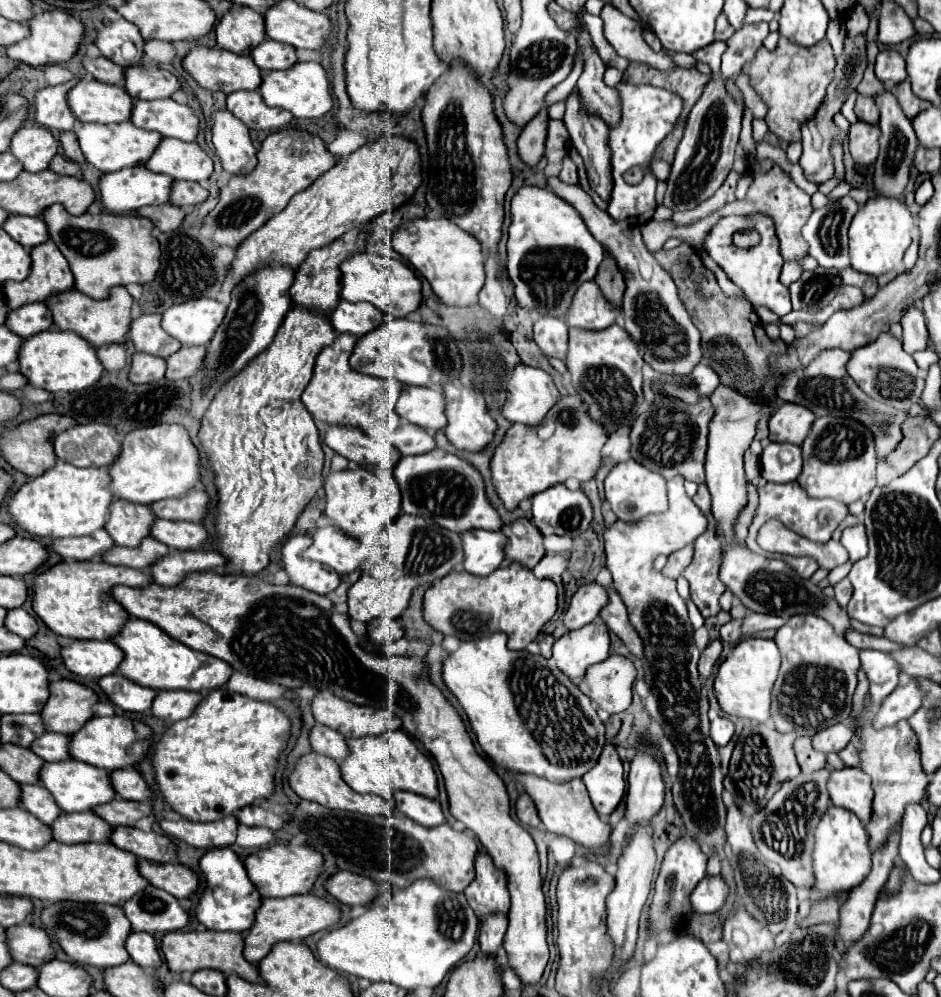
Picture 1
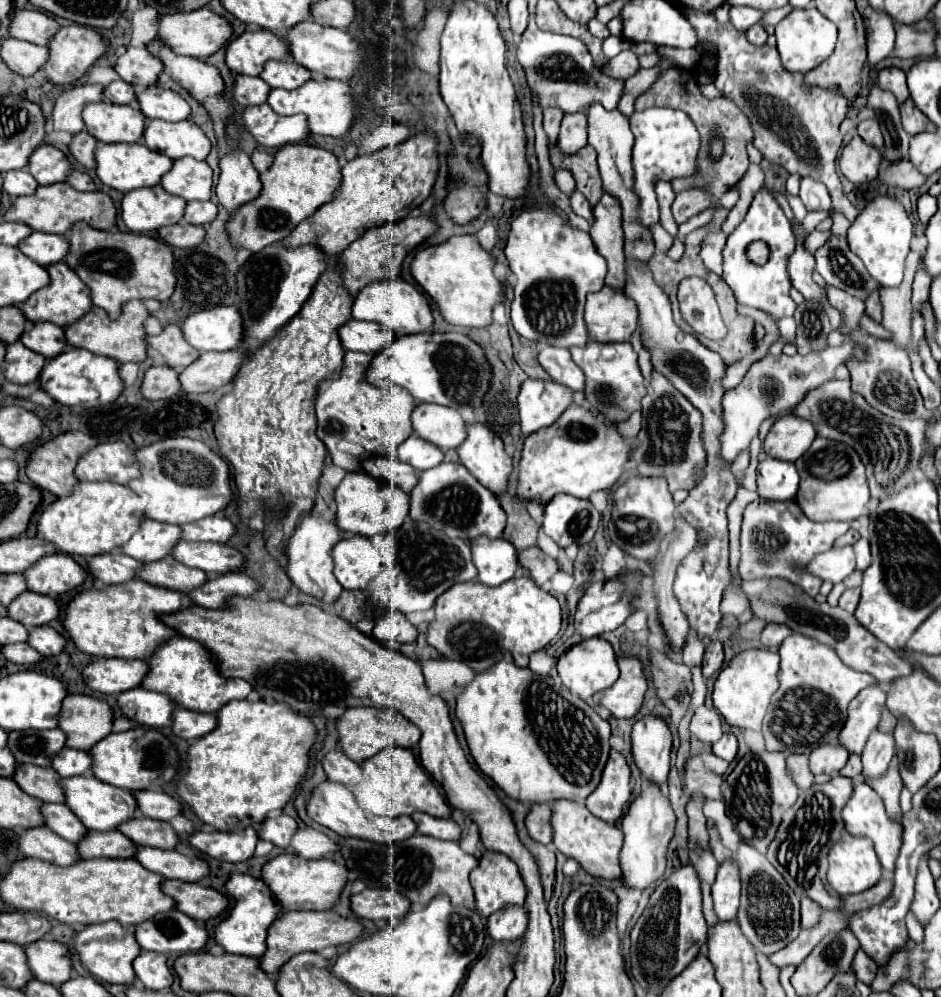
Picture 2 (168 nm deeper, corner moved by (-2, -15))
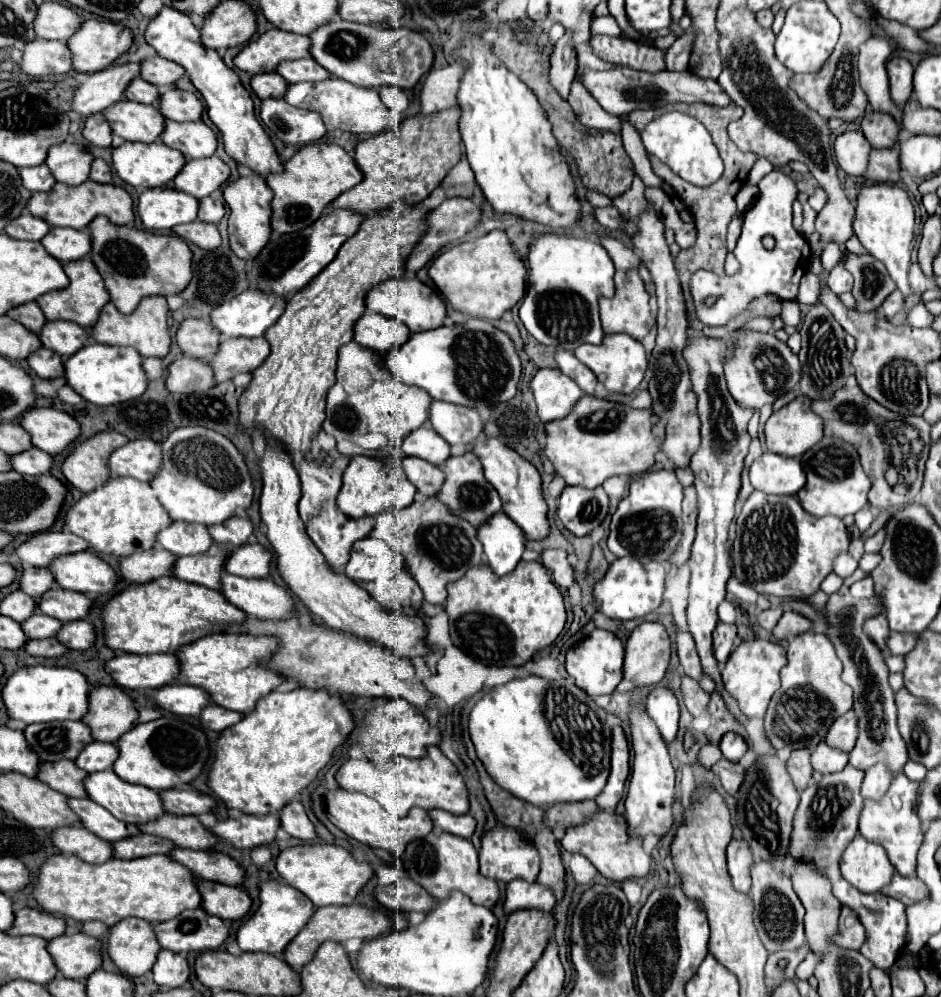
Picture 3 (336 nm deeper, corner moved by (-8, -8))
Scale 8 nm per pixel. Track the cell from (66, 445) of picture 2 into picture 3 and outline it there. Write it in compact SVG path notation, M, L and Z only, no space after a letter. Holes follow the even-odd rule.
M100 432L84 442L76 442L74 450L62 464L62 472L72 486L82 492L92 492L110 478L108 456L124 446L128 438L118 432Z

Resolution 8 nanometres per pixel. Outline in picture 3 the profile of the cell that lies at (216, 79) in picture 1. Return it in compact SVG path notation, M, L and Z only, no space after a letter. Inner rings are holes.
M278 72L274 74L256 74L252 76L252 90L256 92L256 96L260 100L266 100L266 98L284 98L286 94L286 88L288 88L288 82L278 76Z

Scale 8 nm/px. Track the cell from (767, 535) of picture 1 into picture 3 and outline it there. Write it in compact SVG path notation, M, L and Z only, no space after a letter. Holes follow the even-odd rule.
M844 552L844 554L840 554L840 556L836 558L836 562L834 562L834 572L836 572L840 578L848 578L848 576L856 570L856 566L858 566L858 562L856 562L848 552Z

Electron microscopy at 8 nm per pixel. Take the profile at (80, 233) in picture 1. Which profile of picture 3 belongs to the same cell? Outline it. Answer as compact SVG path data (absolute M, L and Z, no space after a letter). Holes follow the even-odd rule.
M98 216L96 220L92 220L88 230L92 236L90 258L96 264L98 272L102 274L104 284L112 296L112 302L116 304L116 308L120 312L130 314L136 310L136 306L142 298L156 296L156 294L160 294L160 296L178 294L190 284L190 280L192 280L192 250L188 248L188 244L182 238L168 236L168 234L152 234L146 230L138 230L134 226L116 226L106 216Z

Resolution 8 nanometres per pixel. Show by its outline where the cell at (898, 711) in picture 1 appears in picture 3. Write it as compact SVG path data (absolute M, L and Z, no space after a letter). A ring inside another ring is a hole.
M876 764L876 768L868 770L866 776L864 776L862 798L866 798L866 800L880 800L888 792L890 782L892 782L892 776L888 776L888 772L884 772L882 764Z

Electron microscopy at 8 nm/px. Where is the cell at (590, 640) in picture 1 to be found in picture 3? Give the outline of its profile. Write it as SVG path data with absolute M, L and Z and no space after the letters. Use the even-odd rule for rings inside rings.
M594 630L586 640L572 646L566 654L566 670L574 678L574 682L588 694L612 694L622 680L624 666L624 644L608 630Z

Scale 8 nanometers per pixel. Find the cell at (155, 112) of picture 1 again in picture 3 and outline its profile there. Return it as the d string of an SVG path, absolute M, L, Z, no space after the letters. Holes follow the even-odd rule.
M166 120L160 140L180 150L186 158L208 158L216 152L216 134L202 120L200 122L174 122Z

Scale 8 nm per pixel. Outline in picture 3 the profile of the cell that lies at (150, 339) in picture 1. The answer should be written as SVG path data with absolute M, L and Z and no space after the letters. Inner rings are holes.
M188 318L178 328L176 340L186 356L210 360L218 352L220 332L216 332L216 328L210 324L210 320Z

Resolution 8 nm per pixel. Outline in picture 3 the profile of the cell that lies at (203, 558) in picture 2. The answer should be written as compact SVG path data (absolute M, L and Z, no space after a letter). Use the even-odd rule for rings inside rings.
M244 544L234 548L226 560L226 572L242 578L270 578L272 552L262 544Z

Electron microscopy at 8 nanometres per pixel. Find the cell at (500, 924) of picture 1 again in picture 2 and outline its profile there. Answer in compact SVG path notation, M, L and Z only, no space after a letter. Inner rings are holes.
M510 907L510 911L496 911L488 919L488 935L494 941L516 941L526 931L526 909Z

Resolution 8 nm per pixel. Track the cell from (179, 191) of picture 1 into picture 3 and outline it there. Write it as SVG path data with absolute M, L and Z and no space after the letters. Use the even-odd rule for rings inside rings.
M208 196L204 200L200 200L200 210L198 210L198 218L202 222L212 222L212 224L218 224L224 216L224 204L220 198L214 198L214 196Z

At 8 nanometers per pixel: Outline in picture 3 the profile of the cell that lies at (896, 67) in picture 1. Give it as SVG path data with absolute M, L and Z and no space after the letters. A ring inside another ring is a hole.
M892 56L888 60L886 68L888 68L888 78L890 78L890 96L892 96L894 104L898 104L898 108L902 108L912 94L914 68L906 58L900 58L900 56Z

